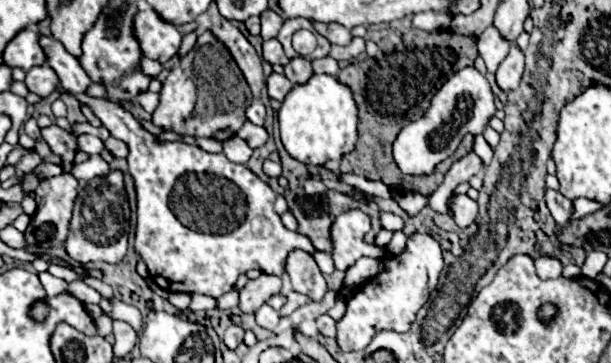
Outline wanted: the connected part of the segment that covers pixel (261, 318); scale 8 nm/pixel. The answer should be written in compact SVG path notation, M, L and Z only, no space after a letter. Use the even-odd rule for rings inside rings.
M264 304L264 306L260 306L256 310L256 324L266 328L266 330L274 330L278 326L278 320L280 320L278 312L272 306L268 306L268 304Z

